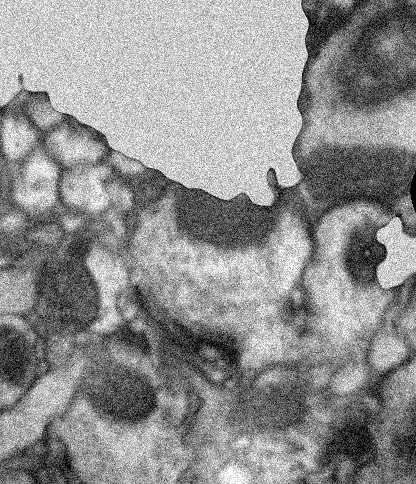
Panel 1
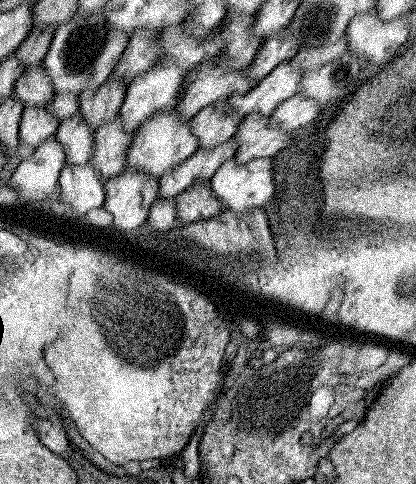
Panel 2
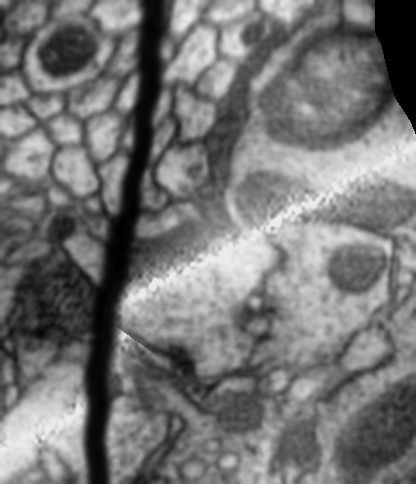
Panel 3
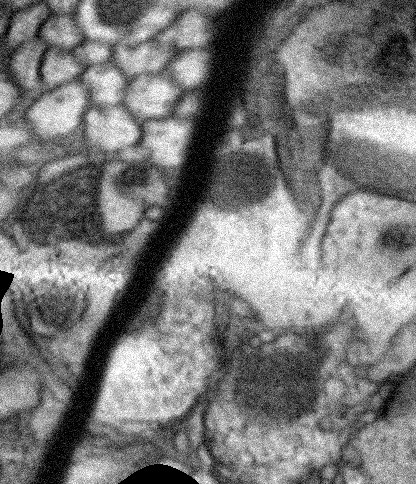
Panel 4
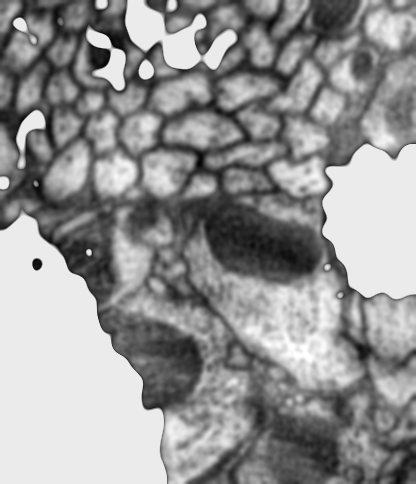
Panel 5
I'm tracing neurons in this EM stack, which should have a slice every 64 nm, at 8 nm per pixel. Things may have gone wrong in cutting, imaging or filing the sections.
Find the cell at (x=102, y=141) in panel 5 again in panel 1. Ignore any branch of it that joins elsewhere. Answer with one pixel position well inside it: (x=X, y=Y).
(x=72, y=148)

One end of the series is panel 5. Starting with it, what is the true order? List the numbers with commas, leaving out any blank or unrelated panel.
5, 4, 2, 1, 3

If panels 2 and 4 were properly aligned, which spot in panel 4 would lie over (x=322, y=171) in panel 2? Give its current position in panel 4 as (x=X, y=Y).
(x=288, y=94)

